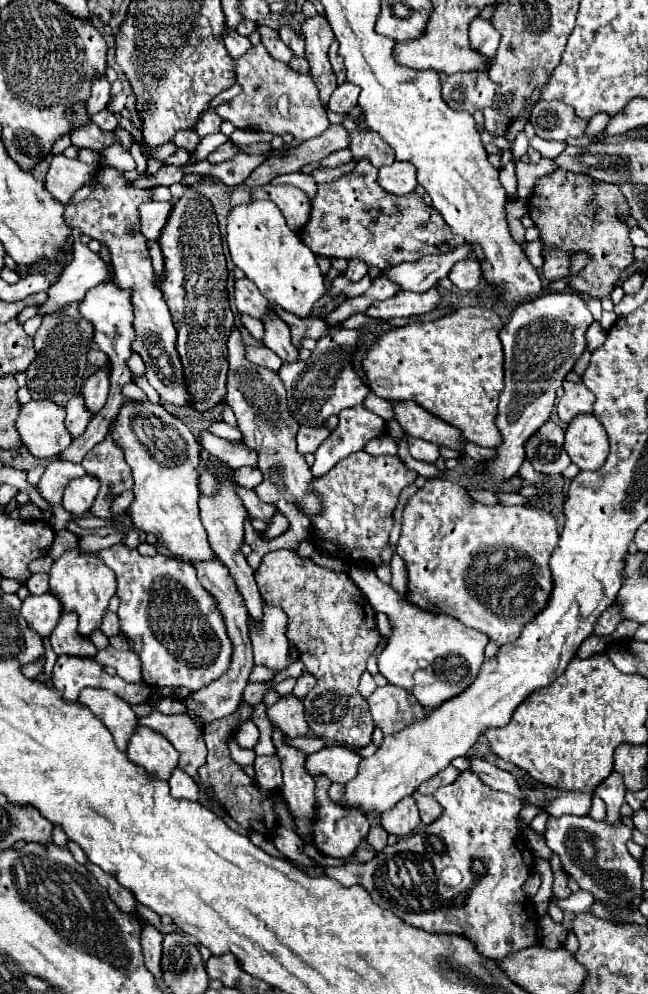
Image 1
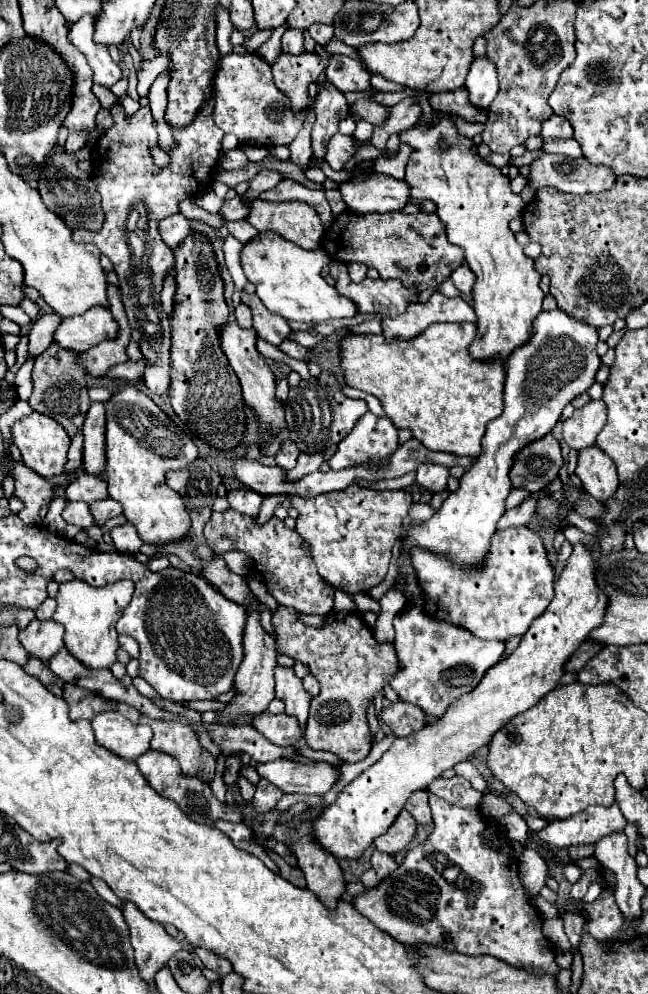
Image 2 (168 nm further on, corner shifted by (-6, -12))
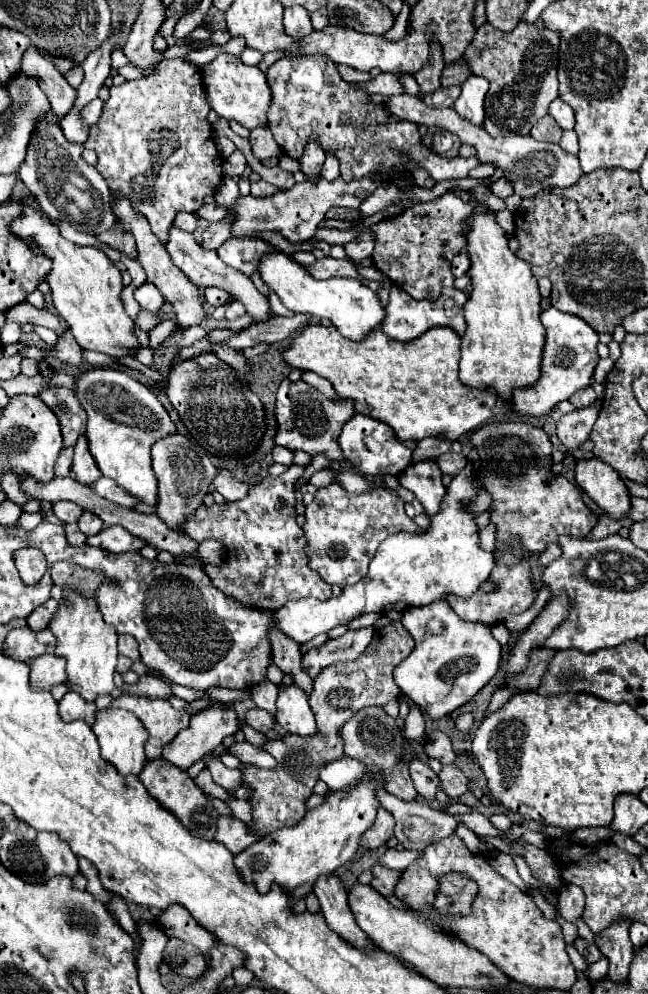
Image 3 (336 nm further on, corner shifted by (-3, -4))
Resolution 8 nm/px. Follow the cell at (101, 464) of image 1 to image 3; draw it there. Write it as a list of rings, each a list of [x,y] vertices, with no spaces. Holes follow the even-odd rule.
[[[83,511],[79,517],[79,529],[85,535],[95,535],[105,527],[105,523],[101,523],[101,519],[97,519],[97,515],[93,515],[91,511]]]

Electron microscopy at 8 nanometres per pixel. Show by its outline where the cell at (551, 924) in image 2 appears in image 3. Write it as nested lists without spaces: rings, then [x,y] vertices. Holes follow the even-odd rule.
[[[567,945],[566,952],[576,970],[583,972],[588,968],[589,962],[587,959],[585,959],[572,945]]]

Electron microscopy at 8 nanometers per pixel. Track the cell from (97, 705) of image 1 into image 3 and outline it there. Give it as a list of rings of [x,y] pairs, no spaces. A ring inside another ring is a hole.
[[[109,707],[109,709],[97,711],[95,723],[91,729],[97,735],[103,759],[113,763],[117,767],[117,771],[121,771],[121,775],[129,775],[129,773],[139,775],[139,771],[147,759],[143,749],[145,749],[145,739],[149,739],[149,735],[145,735],[145,729],[141,727],[141,723],[137,723],[137,715],[129,715],[129,711],[113,711]]]

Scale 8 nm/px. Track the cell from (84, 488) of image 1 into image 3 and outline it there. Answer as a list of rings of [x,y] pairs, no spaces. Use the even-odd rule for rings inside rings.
[[[57,501],[57,503],[53,503],[53,513],[63,523],[75,523],[79,519],[79,515],[83,513],[83,509],[73,501]]]

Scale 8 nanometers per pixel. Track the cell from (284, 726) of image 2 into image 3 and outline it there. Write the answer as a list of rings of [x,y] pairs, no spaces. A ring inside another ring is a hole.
[[[255,707],[255,709],[247,711],[247,725],[253,727],[253,729],[257,729],[257,731],[267,733],[275,725],[275,715],[269,713],[269,711],[263,711],[259,707]]]

